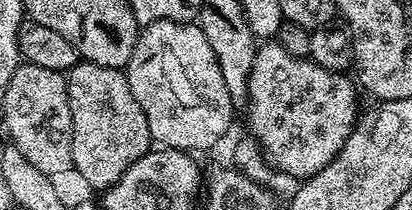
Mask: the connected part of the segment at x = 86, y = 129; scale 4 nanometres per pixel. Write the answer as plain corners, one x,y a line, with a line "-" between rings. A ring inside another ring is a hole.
81,61
70,68
66,78
72,114
72,166
75,174
80,174
92,187
113,187
122,173
126,173
126,169
130,169
130,165
134,165
134,161
142,158
153,146
146,113
142,113
142,105
138,105
134,93
130,93
130,81
121,68

